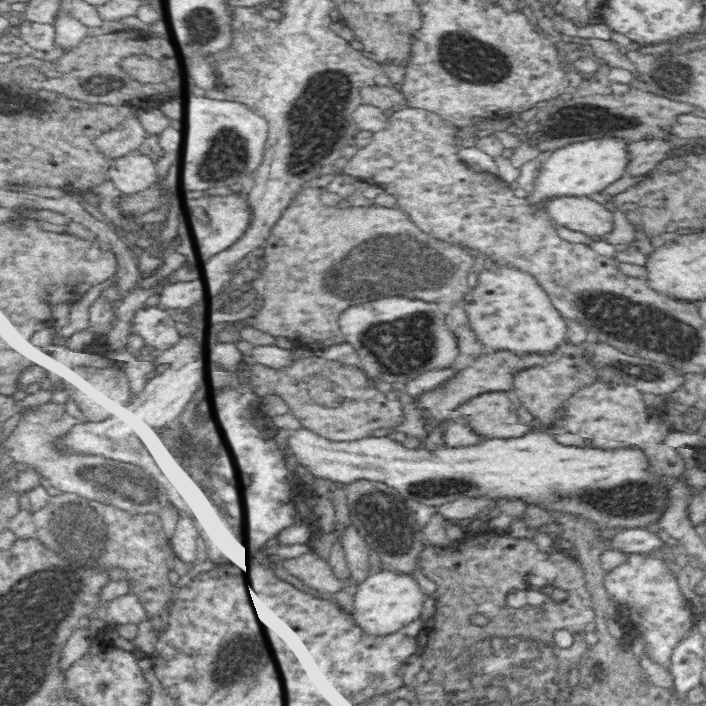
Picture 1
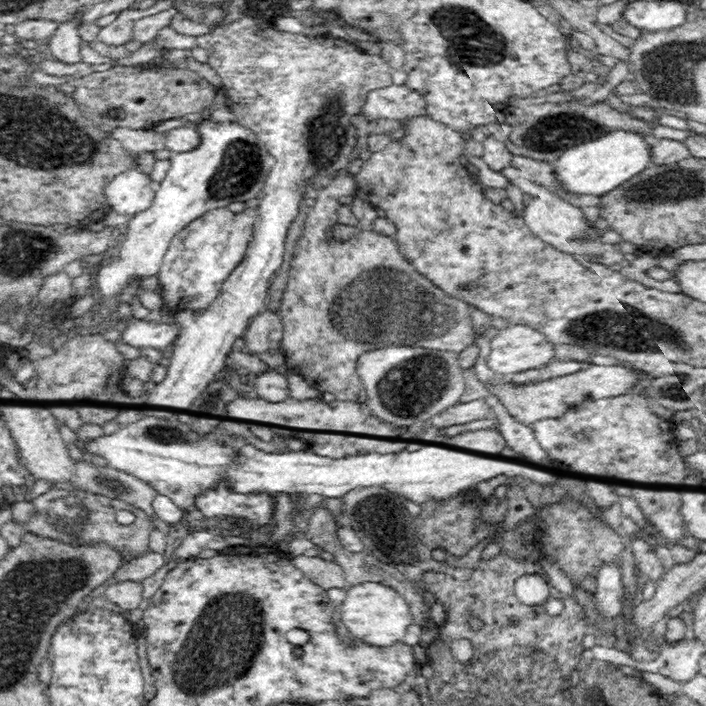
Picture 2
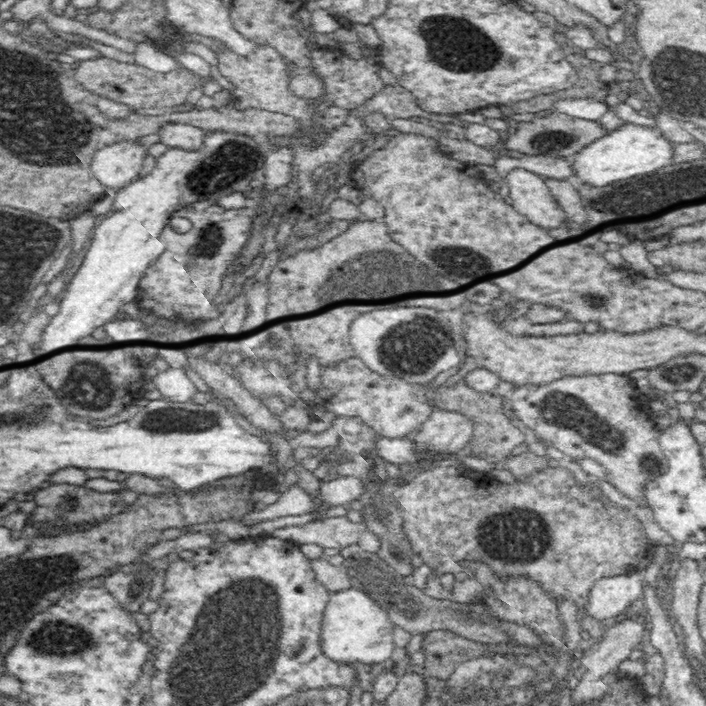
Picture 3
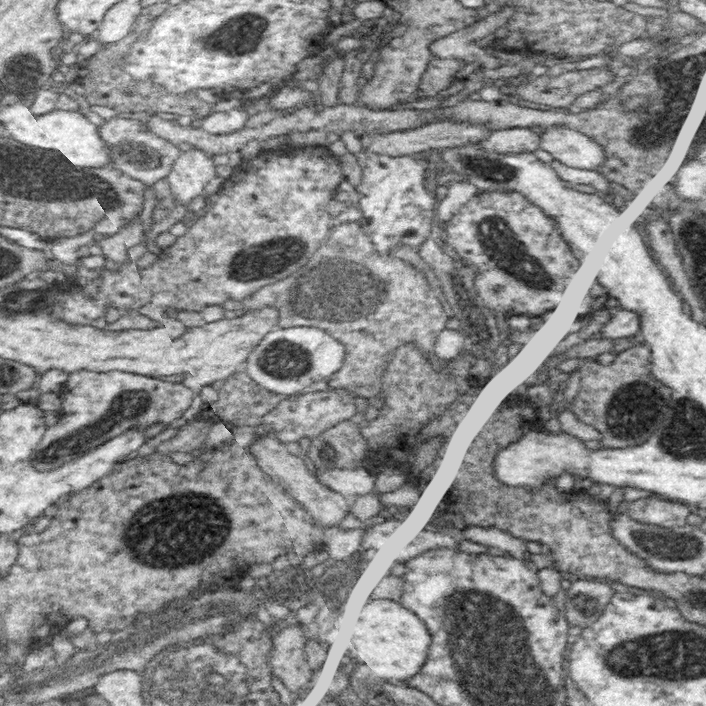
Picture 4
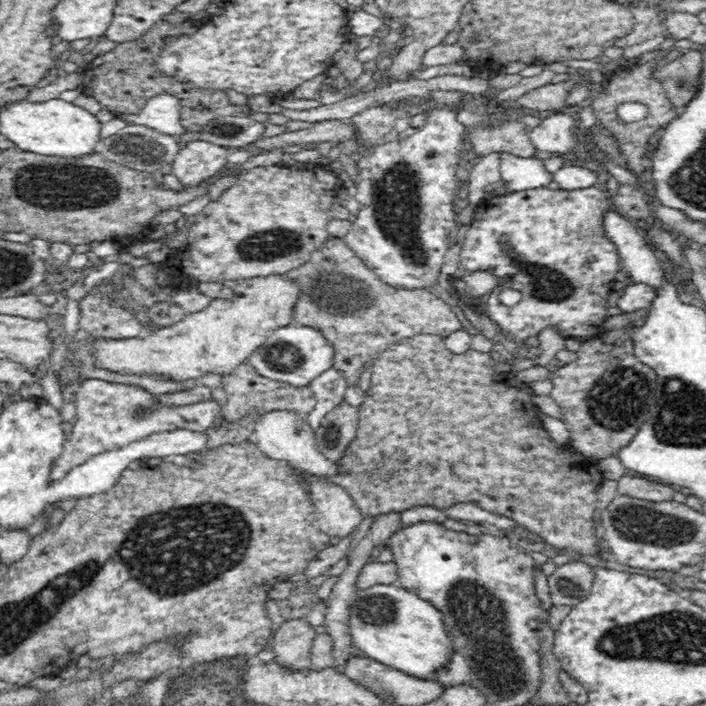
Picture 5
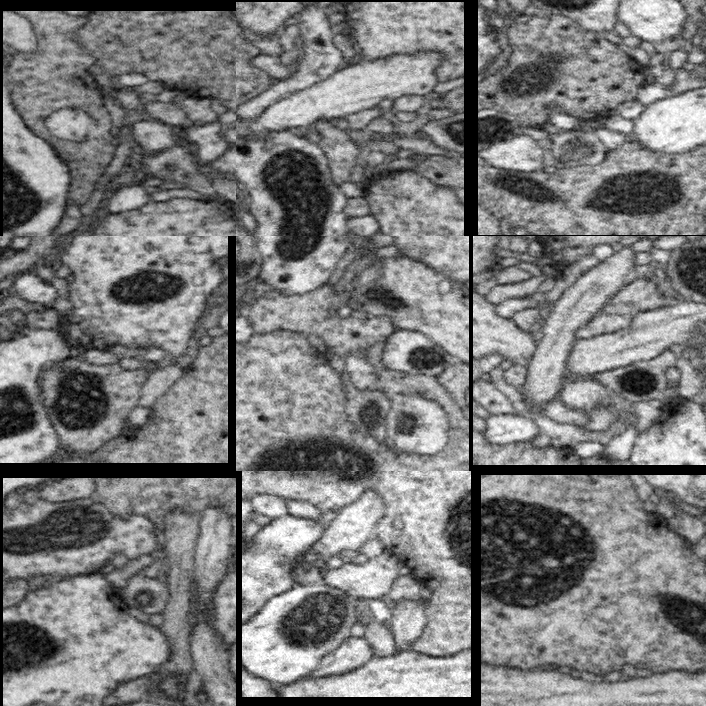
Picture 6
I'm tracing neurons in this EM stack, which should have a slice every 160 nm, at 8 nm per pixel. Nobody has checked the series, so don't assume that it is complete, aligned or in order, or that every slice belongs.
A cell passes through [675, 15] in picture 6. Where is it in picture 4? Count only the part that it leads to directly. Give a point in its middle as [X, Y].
[82, 6]

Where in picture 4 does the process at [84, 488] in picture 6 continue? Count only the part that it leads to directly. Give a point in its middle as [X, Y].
[649, 511]

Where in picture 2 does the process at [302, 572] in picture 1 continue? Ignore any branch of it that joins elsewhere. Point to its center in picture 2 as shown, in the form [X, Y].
[327, 574]

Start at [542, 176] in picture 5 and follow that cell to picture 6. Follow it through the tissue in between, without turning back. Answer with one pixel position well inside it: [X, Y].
[207, 135]

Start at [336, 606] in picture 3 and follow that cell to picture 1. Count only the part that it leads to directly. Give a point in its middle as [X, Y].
[387, 601]

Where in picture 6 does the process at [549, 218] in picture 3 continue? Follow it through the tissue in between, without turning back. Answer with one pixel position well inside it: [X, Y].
[522, 153]

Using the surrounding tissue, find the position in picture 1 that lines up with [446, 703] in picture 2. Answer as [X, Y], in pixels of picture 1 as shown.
[434, 693]

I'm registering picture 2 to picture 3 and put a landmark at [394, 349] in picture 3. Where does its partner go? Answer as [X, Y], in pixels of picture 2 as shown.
[396, 391]

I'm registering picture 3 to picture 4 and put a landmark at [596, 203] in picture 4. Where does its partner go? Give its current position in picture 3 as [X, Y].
[117, 216]

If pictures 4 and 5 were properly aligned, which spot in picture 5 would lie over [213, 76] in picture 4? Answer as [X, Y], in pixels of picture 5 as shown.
[227, 90]

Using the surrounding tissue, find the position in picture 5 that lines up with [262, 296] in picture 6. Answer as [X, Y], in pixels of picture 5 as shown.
[444, 305]

